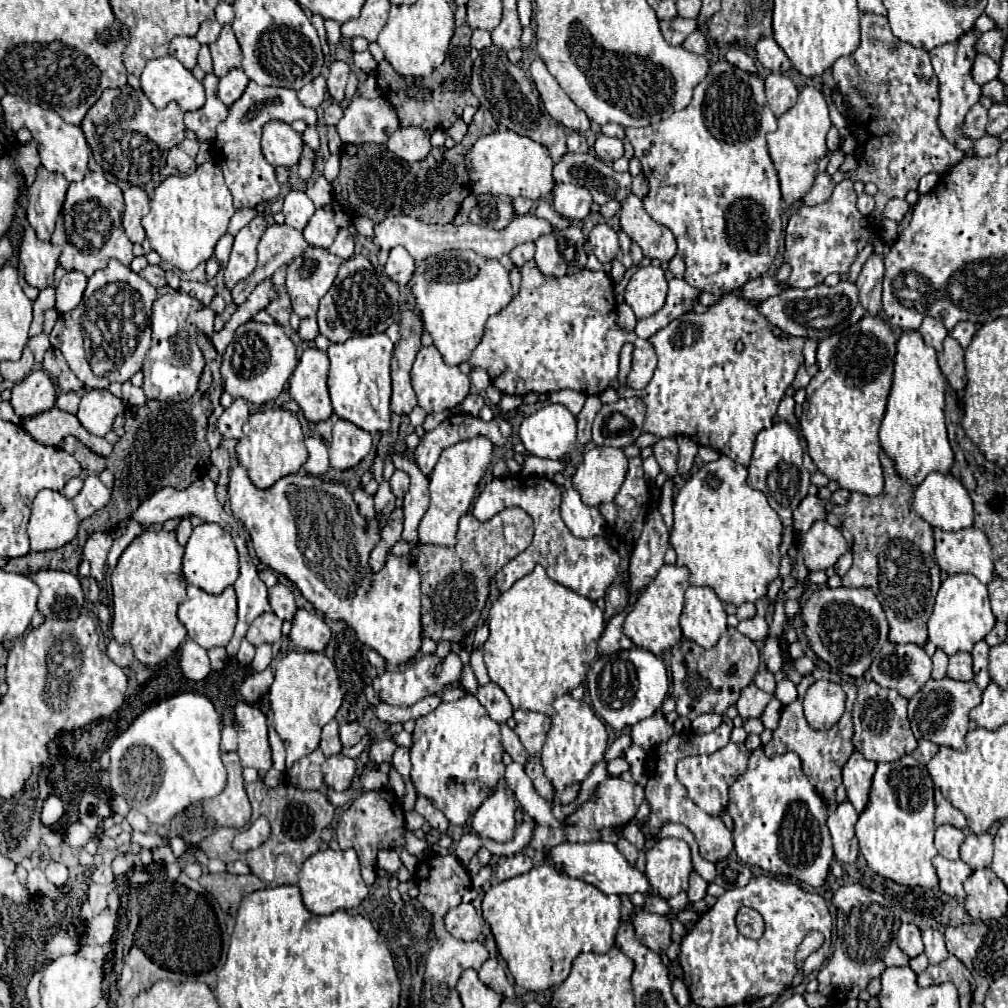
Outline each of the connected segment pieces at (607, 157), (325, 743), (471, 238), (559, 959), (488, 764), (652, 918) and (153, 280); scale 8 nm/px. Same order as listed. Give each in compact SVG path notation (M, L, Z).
M600 134L600 136L596 138L594 152L596 152L596 156L598 156L602 162L610 164L610 162L618 160L618 158L624 154L624 144L622 144L620 138L610 138L610 136Z
M332 720L332 722L328 722L328 724L324 726L324 730L322 730L320 750L324 752L326 758L330 758L330 756L340 754L340 748L342 748L342 742L340 742L340 738L338 738L338 724L336 724L336 720Z
M526 214L526 216L516 216L510 226L506 226L504 230L488 230L484 226L472 226L470 222L466 224L444 224L444 226L430 226L430 224L424 224L416 218L410 218L410 216L388 216L384 218L382 222L378 222L374 226L374 236L372 236L372 242L390 252L394 246L404 246L408 250L408 254L416 260L416 262L422 262L426 256L432 256L432 254L442 254L446 250L452 250L452 248L458 248L458 250L474 250L478 256L484 256L484 258L502 258L504 254L510 254L510 250L518 244L524 244L528 240L536 240L540 238L542 234L548 234L552 232L554 228L550 226L550 222L538 218L538 216L532 216L532 214Z
M540 864L534 866L528 874L520 874L516 878L492 884L484 894L482 914L484 920L490 924L498 952L506 960L508 970L514 976L514 982L520 988L540 992L562 984L568 978L572 960L578 954L582 952L606 954L614 946L616 942L614 938L620 926L620 906L622 906L620 896L606 896L596 886L580 878L572 878L550 864Z
M468 694L456 702L440 704L432 714L416 720L412 732L412 784L418 796L428 798L450 824L464 826L466 820L492 794L504 778L500 724L484 714L484 706Z
M642 910L642 916L632 916L636 938L652 952L664 952L670 944L670 922L666 916Z
M146 266L142 272L140 272L142 278L146 278L148 282L159 289L166 286L165 271L160 266Z

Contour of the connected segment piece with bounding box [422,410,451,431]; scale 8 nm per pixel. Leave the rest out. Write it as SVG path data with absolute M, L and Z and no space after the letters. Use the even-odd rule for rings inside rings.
M445 410L444 412L440 412L440 413L428 414L426 416L422 426L426 431L433 430L440 423L442 423L446 418L448 418L448 416L451 416L450 410Z

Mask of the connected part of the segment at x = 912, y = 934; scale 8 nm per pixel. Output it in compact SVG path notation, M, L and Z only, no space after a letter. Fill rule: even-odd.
M902 924L898 934L896 934L896 942L900 946L900 950L904 950L910 958L918 956L924 952L924 944L920 938L920 930L914 924Z

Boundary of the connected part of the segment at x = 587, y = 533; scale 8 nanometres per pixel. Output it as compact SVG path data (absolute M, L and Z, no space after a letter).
M572 486L564 488L560 512L562 512L564 524L574 536L592 538L592 536L604 534L604 528L606 528L604 516L598 512L598 508L584 504L580 494Z

